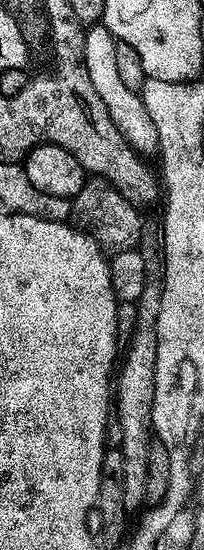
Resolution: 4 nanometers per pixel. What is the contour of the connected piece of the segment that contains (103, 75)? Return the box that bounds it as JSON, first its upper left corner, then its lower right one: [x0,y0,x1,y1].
[84,22,158,154]

